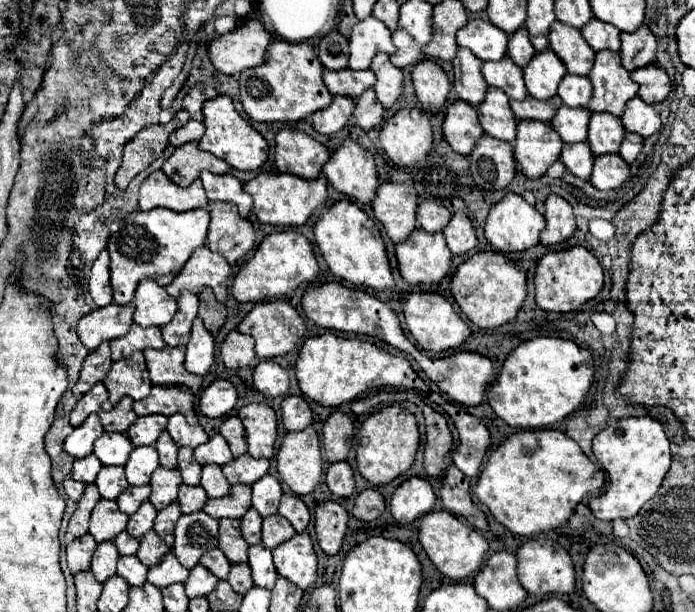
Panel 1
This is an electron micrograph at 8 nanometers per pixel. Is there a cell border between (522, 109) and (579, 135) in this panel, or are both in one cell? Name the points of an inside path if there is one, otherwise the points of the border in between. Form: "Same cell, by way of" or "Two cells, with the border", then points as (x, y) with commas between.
Two cells, with the border (551, 124), (552, 119), (556, 116), (556, 113), (558, 112), (558, 109), (561, 107), (562, 103)

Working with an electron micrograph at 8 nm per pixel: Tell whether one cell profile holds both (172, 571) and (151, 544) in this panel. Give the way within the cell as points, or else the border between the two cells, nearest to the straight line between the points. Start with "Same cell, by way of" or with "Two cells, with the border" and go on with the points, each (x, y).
Two cells, with the border (149, 568), (156, 565), (156, 563), (160, 561), (160, 559), (164, 557), (165, 554), (168, 554), (171, 550)

